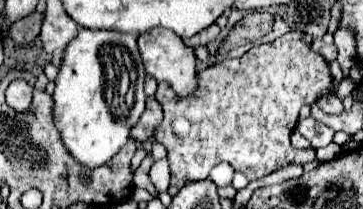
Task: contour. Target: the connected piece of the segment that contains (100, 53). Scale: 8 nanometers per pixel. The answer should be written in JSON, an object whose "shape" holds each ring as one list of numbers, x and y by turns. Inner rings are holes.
{"shape":[[79,29,79,35,67,45,65,57,55,81,53,93,53,121,61,133,65,149,83,167,105,167,131,139,131,127,137,125,145,111,145,69,137,49,137,37,125,37,125,33]]}

